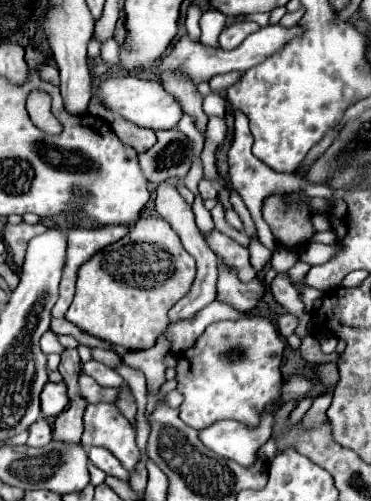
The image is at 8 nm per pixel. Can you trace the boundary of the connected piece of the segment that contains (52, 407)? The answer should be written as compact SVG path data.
M48 382L44 386L44 392L42 392L42 414L46 418L52 418L52 416L58 416L60 412L66 410L68 406L68 394L66 394L66 388L64 384L52 384Z

